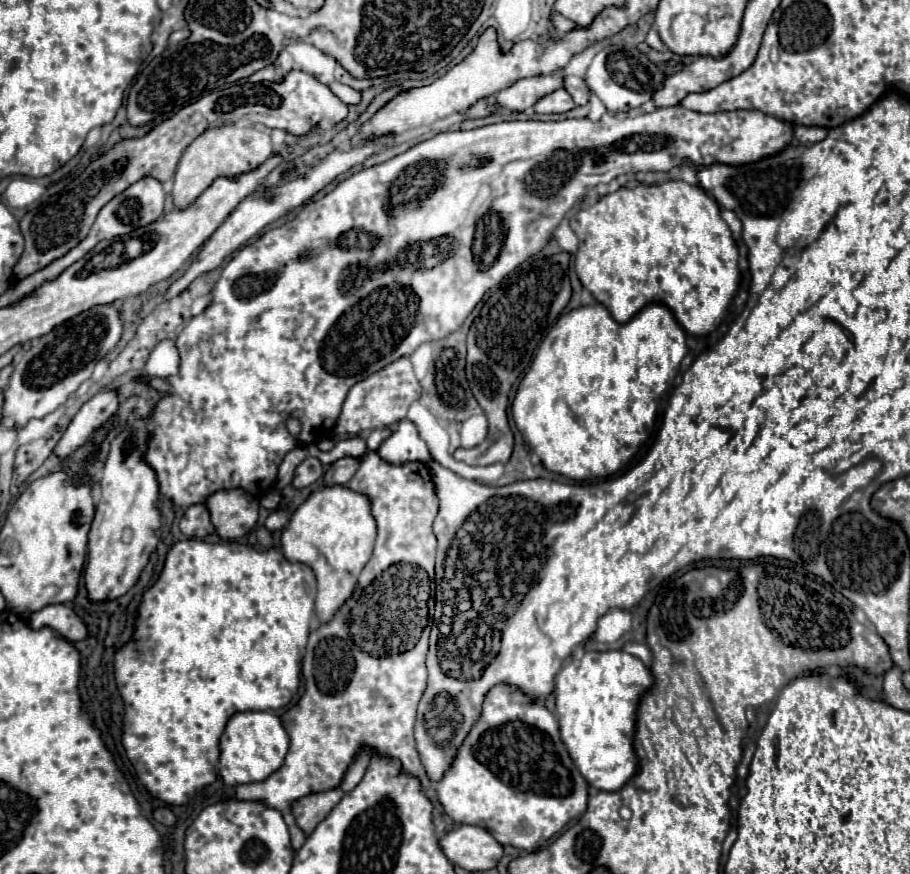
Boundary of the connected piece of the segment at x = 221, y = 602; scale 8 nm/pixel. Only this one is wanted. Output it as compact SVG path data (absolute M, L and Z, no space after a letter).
M187 538L171 546L165 556L163 570L157 582L143 594L141 604L137 608L135 628L129 638L117 652L115 652L115 674L117 674L117 688L124 701L125 712L123 720L123 746L127 748L127 756L137 770L137 778L141 784L151 792L151 796L159 798L165 804L181 806L191 796L195 796L205 786L217 780L217 762L219 762L219 740L225 732L225 726L231 716L237 712L247 710L279 710L285 708L299 690L299 674L301 662L305 656L307 636L309 636L309 622L315 604L315 574L305 564L291 564L279 550L257 552L245 544L237 542L205 542Z

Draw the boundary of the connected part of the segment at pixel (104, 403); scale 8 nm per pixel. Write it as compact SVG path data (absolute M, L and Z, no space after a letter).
M101 390L97 392L89 402L81 406L69 428L65 430L63 438L55 446L55 452L59 458L67 458L71 452L75 452L79 446L87 442L91 432L99 428L109 416L113 416L119 408L119 398L117 390Z

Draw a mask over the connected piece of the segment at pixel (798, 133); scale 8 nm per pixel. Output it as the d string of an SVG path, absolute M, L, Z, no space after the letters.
M795 126L795 140L801 140L801 142L821 142L825 136L827 136L825 128Z

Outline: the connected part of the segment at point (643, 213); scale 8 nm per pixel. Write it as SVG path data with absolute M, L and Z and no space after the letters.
M677 180L663 186L641 184L633 190L619 188L603 196L597 204L573 214L569 222L579 238L579 250L575 254L577 276L619 324L629 322L647 304L663 304L687 334L707 336L717 328L717 322L723 322L731 314L729 306L741 284L739 248L719 214L719 204L703 188Z

